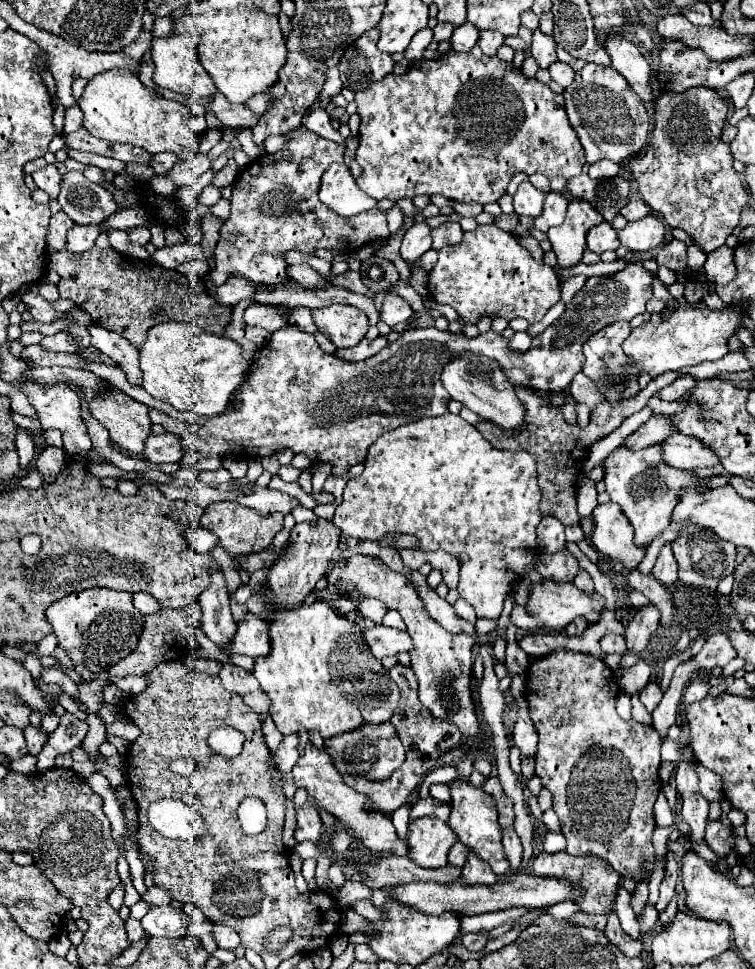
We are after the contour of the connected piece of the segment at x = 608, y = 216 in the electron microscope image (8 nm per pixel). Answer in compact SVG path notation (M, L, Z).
M586 173L568 179L566 191L574 199L584 199L596 207L606 221L612 221L616 213L630 201L632 183L624 177L590 179Z

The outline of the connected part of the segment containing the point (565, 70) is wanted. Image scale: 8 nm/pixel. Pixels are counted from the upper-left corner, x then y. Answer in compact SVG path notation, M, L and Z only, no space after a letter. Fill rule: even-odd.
M562 61L552 63L552 65L548 67L548 71L550 71L552 79L554 79L560 87L568 87L568 85L572 83L572 79L574 79L574 71L572 71L572 67L570 67L568 63L562 63Z

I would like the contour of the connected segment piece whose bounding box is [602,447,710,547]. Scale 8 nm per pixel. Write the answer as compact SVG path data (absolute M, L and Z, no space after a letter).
M618 447L606 457L602 467L604 467L606 491L610 499L616 505L620 505L622 513L630 519L636 531L634 541L638 547L646 547L648 543L652 543L652 539L670 525L670 515L676 505L676 497L680 497L680 493L686 487L710 489L710 485L706 485L696 473L688 473L664 465L660 447L646 447L640 451Z

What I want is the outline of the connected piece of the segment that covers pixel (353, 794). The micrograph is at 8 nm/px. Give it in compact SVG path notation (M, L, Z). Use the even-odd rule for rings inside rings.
M308 743L304 755L294 765L294 781L296 787L304 787L308 791L308 795L318 803L322 811L344 823L350 829L352 837L358 837L360 843L374 855L408 855L408 843L396 835L392 819L370 805L370 799L364 793L358 793L352 787L344 785L342 773L338 773L338 769L332 765L332 757L328 757L326 751L320 751L312 743Z

